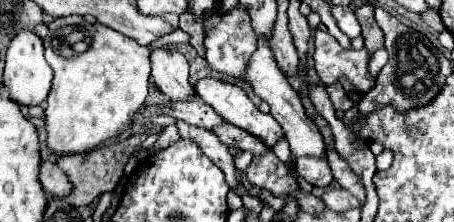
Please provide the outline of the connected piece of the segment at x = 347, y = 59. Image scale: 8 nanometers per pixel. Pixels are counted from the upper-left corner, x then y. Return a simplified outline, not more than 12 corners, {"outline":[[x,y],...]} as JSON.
{"outline":[[322,30],[314,34],[314,64],[324,84],[346,78],[356,90],[374,84],[368,52],[346,50]]}

